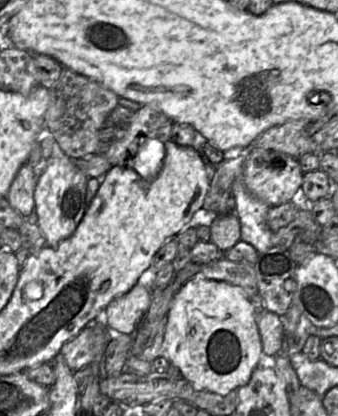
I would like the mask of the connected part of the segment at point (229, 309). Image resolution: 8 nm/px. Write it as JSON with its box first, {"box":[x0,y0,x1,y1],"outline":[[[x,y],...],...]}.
{"box":[162,277,275,395],"outline":[[[197,277],[187,281],[174,295],[170,309],[166,316],[166,328],[162,344],[162,352],[162,356],[165,357],[170,364],[177,367],[180,370],[182,377],[190,382],[194,387],[221,395],[225,395],[232,390],[237,390],[241,386],[246,385],[249,382],[253,371],[256,367],[258,367],[260,360],[265,362],[274,362],[274,359],[271,357],[275,357],[266,355],[262,350],[262,340],[258,328],[257,318],[250,302],[250,298],[246,296],[243,289],[225,281]]]}

